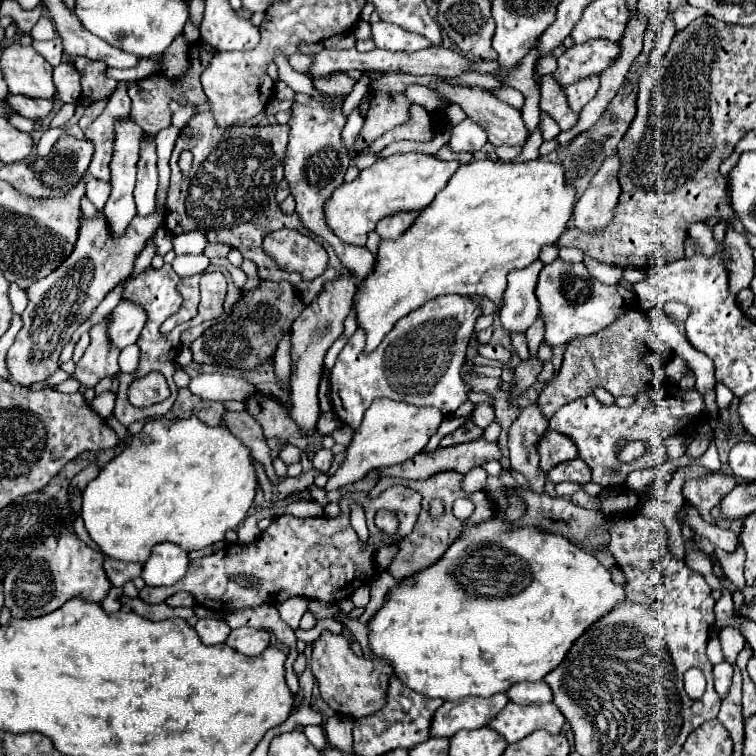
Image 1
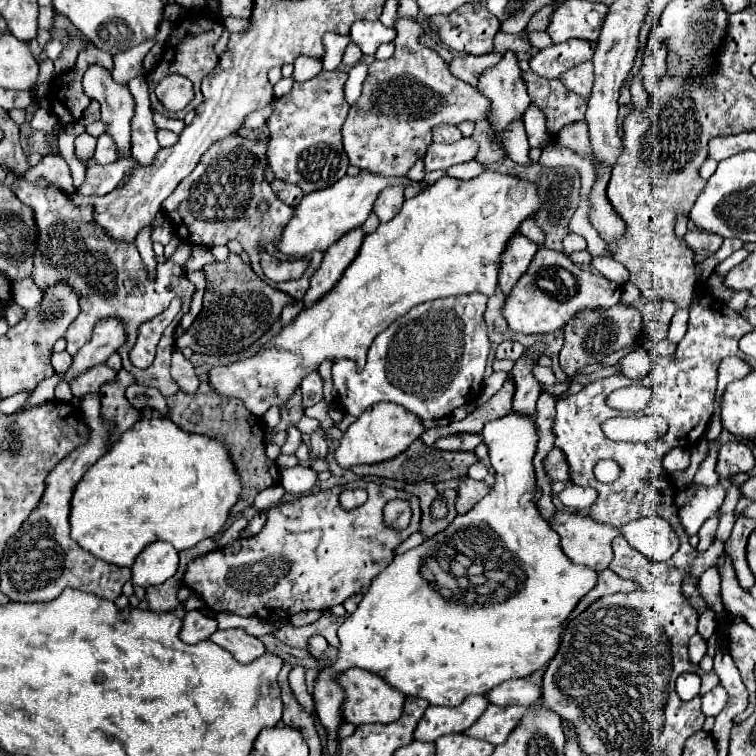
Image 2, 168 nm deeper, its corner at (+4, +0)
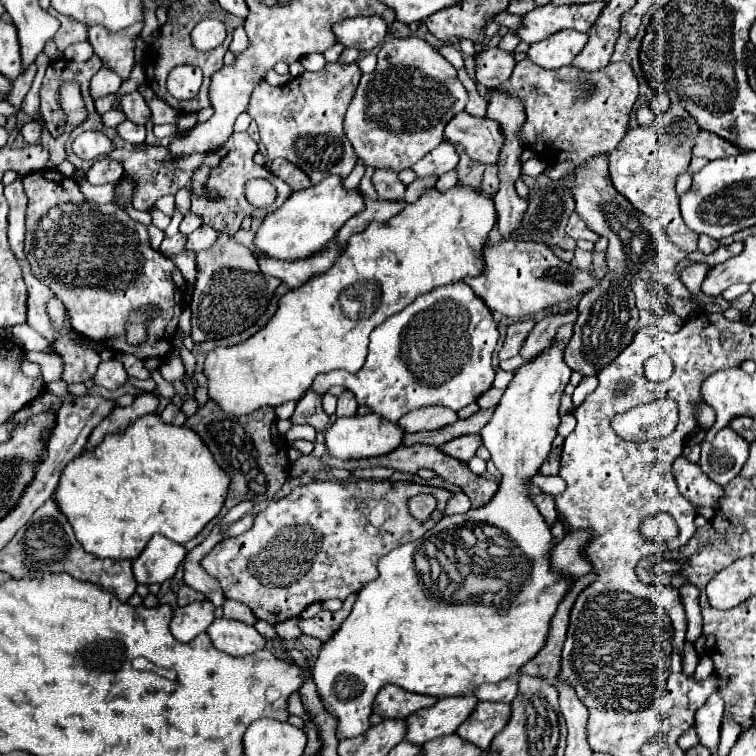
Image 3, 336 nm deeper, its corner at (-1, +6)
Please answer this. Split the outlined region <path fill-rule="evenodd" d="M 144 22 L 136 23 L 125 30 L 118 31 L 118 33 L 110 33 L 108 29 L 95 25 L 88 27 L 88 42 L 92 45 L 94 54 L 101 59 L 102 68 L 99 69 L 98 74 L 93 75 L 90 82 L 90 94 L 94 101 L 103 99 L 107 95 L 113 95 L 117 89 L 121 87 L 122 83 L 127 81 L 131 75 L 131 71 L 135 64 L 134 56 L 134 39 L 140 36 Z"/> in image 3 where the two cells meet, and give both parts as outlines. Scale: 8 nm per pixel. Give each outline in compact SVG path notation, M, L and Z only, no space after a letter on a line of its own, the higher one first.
M143 21L136 23L118 33L110 33L100 25L88 27L88 42L101 59L102 68L111 70L124 82L130 77L136 62L134 39L140 36L143 24Z
M101 68L98 70L98 74L93 75L90 82L90 94L94 101L103 99L107 95L113 95L117 92L117 89L124 83L117 74L112 73L111 70Z

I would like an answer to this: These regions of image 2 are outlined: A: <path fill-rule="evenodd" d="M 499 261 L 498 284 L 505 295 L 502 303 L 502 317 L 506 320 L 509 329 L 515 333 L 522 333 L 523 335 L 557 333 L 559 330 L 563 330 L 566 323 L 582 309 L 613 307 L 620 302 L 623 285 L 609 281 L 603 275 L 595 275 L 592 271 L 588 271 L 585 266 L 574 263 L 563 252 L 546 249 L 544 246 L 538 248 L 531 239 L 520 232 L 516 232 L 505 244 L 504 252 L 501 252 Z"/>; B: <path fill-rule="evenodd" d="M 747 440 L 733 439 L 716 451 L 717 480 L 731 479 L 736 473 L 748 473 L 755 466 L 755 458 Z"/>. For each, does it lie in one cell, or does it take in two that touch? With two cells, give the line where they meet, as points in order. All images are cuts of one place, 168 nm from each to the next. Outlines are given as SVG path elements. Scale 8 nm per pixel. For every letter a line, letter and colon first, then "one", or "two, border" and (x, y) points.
A: two, border (538, 248), (528, 263), (527, 268), (505, 296)
B: one

